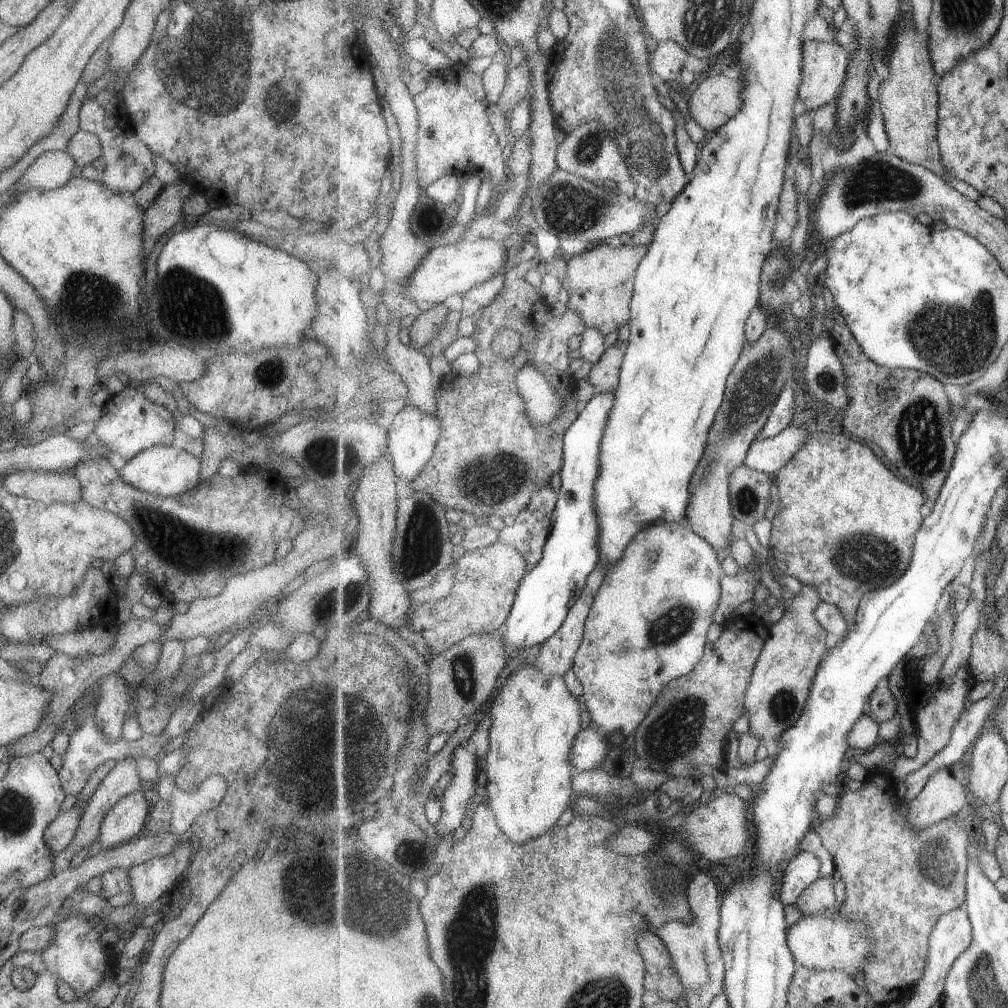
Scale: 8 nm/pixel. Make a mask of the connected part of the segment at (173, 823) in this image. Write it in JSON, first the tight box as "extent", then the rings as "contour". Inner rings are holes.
{"extent":[156,773,227,836],"contour":[[[165,773],[156,786],[156,791],[158,798],[171,807],[170,831],[179,836],[187,835],[192,818],[215,808],[227,787],[223,777],[209,775],[203,790],[186,793],[176,787],[174,774]]]}

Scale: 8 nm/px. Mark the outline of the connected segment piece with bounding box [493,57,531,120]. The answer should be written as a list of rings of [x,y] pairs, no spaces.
[[[524,57],[519,62],[519,66],[509,71],[509,76],[505,80],[505,88],[499,100],[493,104],[508,120],[509,114],[519,105],[519,102],[523,102],[529,92],[531,92],[530,67]]]

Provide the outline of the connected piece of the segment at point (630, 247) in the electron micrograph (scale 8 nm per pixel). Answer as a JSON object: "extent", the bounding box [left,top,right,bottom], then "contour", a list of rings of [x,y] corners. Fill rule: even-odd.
{"extent":[564,241,649,335],"contour":[[[609,241],[567,258],[564,288],[570,292],[568,307],[582,318],[586,328],[597,329],[606,335],[629,324],[638,268],[649,247],[632,242],[621,245]]]}

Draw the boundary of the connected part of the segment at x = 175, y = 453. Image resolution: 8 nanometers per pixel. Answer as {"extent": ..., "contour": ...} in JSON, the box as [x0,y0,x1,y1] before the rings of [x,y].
{"extent":[117,445,199,497],"contour":[[[153,445],[138,452],[125,462],[117,463],[121,480],[140,491],[147,491],[161,497],[179,495],[191,491],[199,481],[199,458],[183,449]]]}

